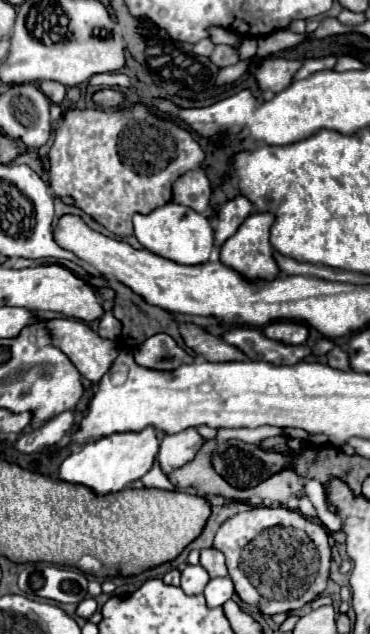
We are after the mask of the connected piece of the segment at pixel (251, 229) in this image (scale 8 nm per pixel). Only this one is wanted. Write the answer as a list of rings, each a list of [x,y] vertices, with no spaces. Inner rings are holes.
[[[252,212],[236,230],[234,236],[230,236],[222,248],[220,248],[220,262],[228,268],[240,272],[246,278],[264,278],[272,280],[278,276],[278,264],[274,260],[274,248],[270,246],[270,228],[274,224],[272,212]]]

